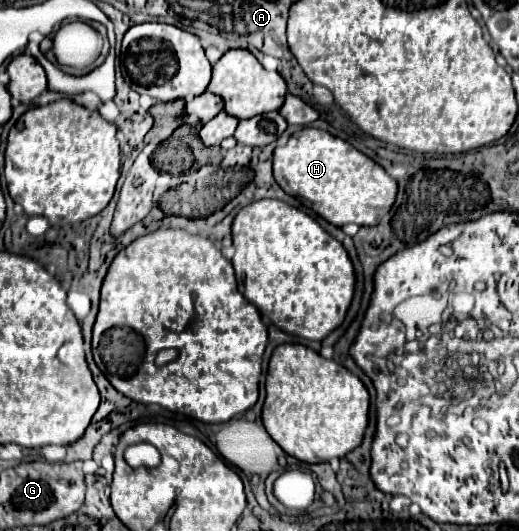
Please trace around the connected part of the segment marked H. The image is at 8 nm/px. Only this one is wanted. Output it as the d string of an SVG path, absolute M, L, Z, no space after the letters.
M304 127L290 135L288 143L274 149L274 179L304 207L312 209L328 223L342 227L346 223L376 225L396 199L396 181L370 157L326 131Z

